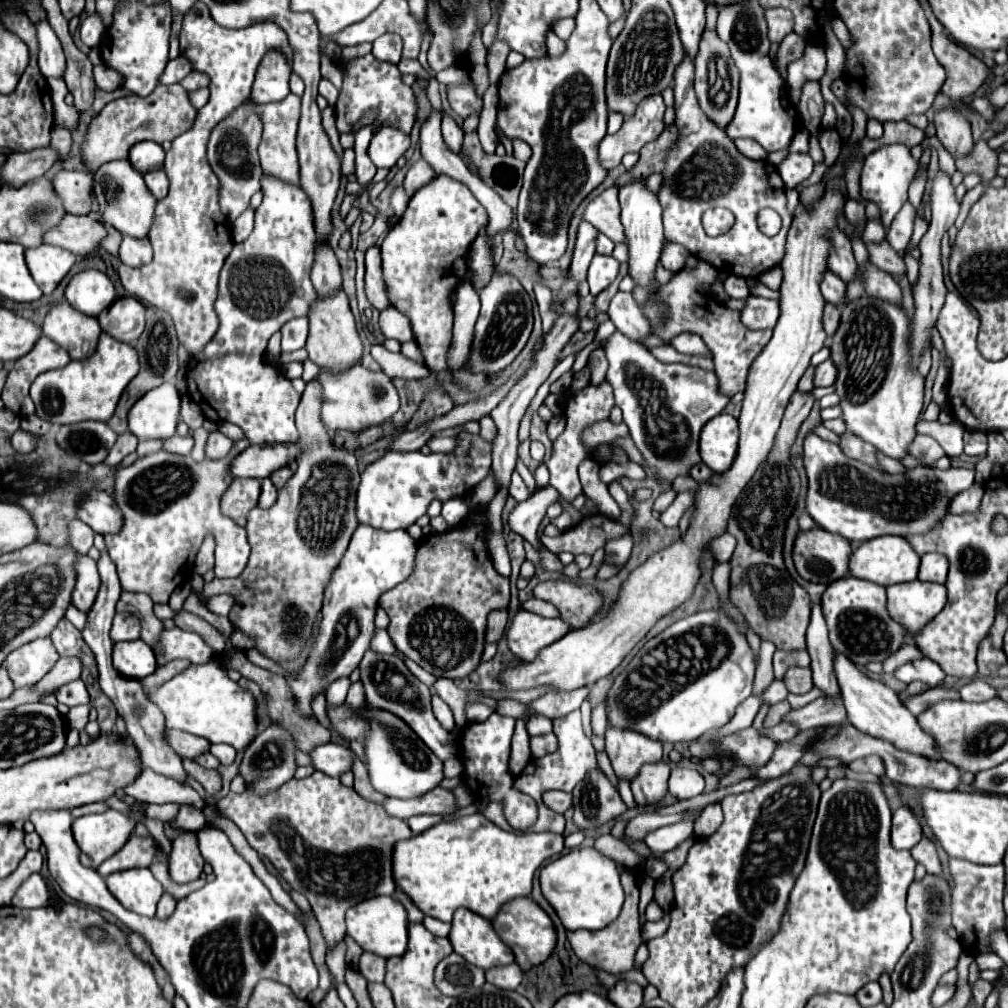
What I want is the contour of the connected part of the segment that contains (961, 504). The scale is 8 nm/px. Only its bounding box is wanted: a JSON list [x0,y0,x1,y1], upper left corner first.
[951,483,985,515]

